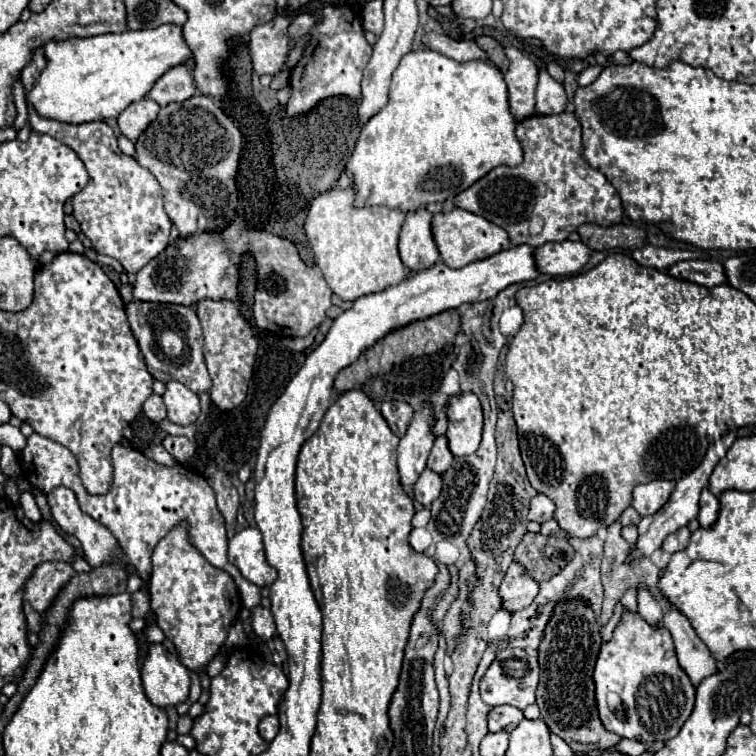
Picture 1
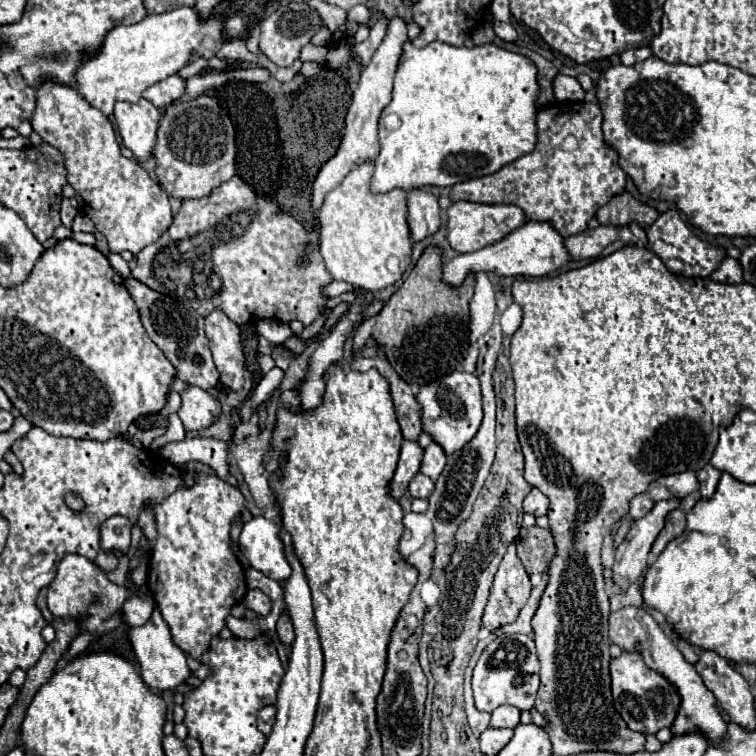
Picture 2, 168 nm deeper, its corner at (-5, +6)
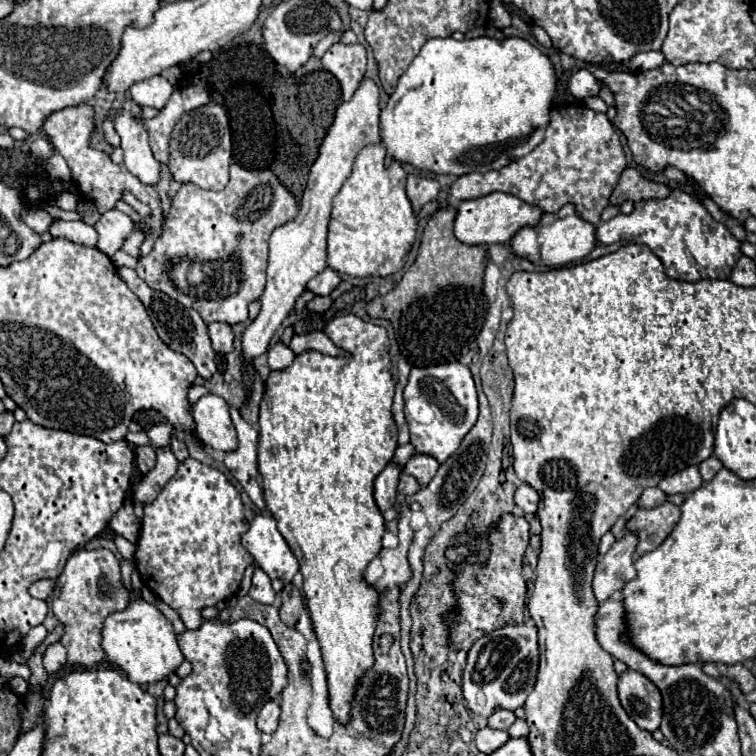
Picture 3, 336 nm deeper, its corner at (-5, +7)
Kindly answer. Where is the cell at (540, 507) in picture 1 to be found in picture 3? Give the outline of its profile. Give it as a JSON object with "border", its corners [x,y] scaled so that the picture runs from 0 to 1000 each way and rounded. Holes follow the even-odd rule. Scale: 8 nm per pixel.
{"border":[[[690,642],[690,644],[685,644],[685,649],[680,655],[680,663],[688,673],[693,673],[693,679],[709,679],[714,655],[701,642]]]}

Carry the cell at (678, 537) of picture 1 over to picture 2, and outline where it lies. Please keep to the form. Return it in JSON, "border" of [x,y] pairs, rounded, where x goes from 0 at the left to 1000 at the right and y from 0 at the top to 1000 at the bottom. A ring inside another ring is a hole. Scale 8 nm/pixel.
{"border":[[[899,672],[889,675],[889,677],[884,680],[884,685],[881,685],[878,701],[870,706],[870,712],[868,712],[868,717],[862,720],[862,728],[860,728],[860,730],[862,730],[865,735],[870,735],[889,712],[897,712],[897,709],[905,704],[905,698],[907,698],[907,680],[905,680]]]}

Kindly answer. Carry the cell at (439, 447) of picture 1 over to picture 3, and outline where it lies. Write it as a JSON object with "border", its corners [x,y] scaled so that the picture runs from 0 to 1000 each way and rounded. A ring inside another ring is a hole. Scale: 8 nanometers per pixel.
{"border":[[[553,599],[548,602],[537,618],[534,618],[534,626],[550,631],[556,636],[556,642],[566,642],[566,636],[571,636],[571,631],[577,628],[577,620],[582,618],[582,612],[571,604],[571,602],[561,602],[561,599]]]}

